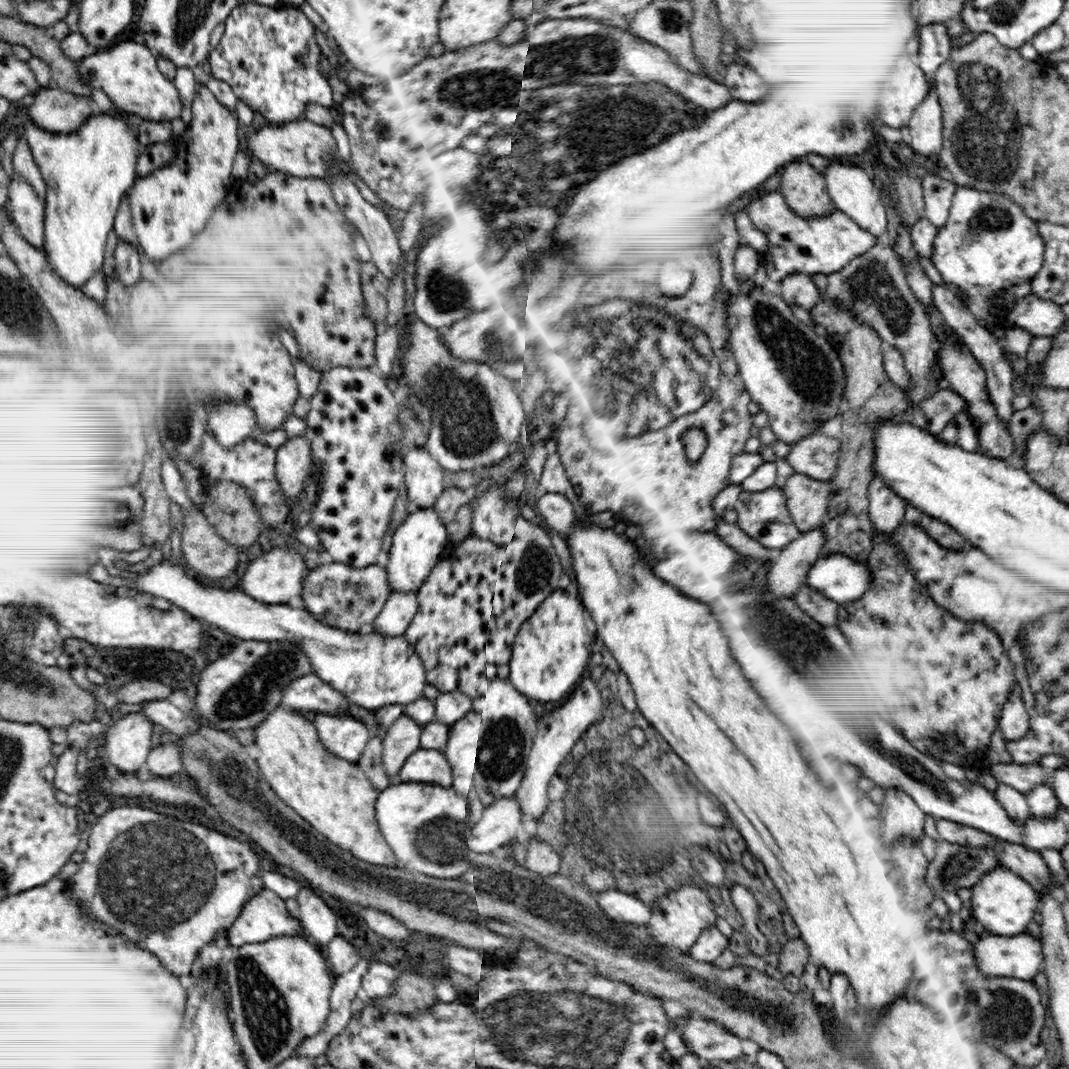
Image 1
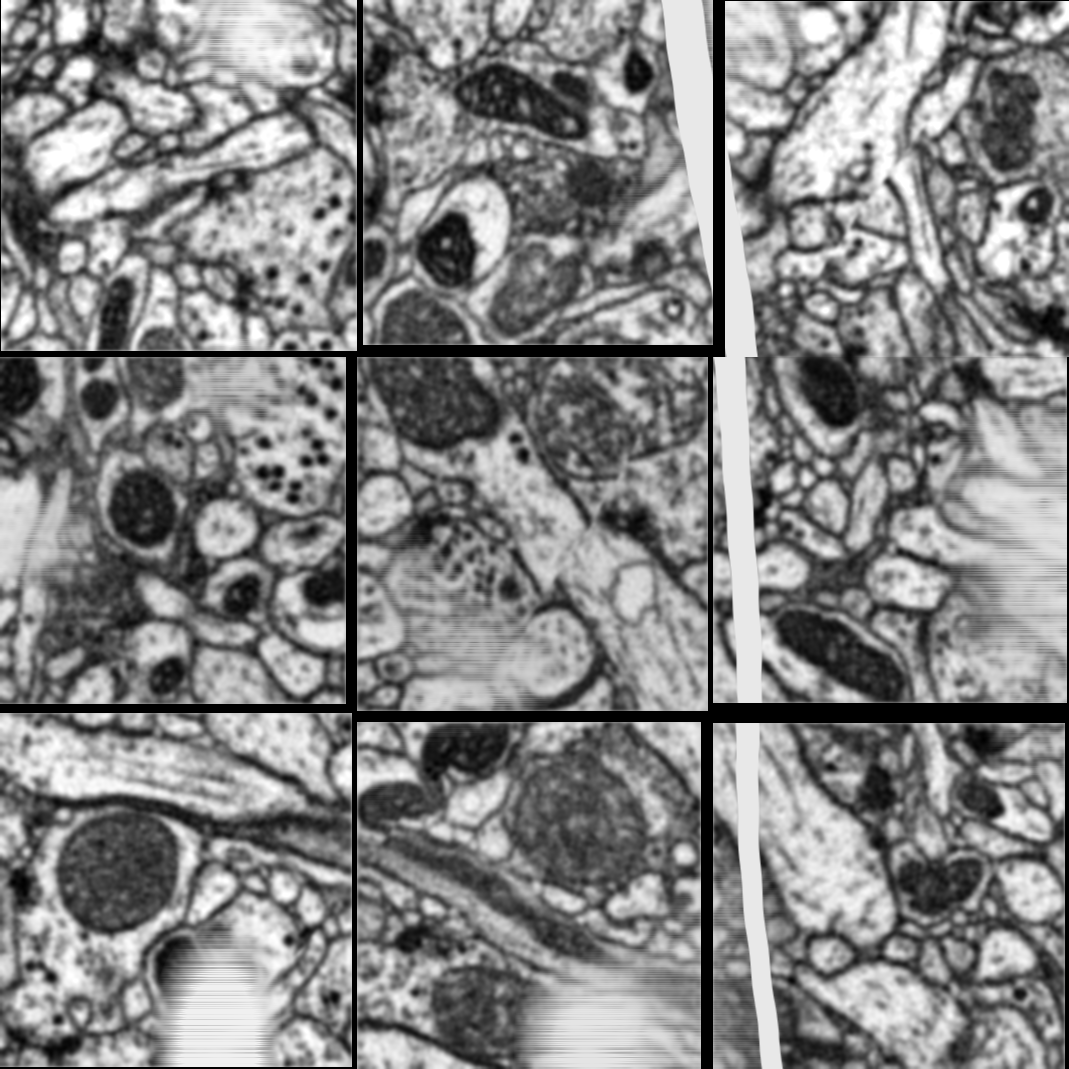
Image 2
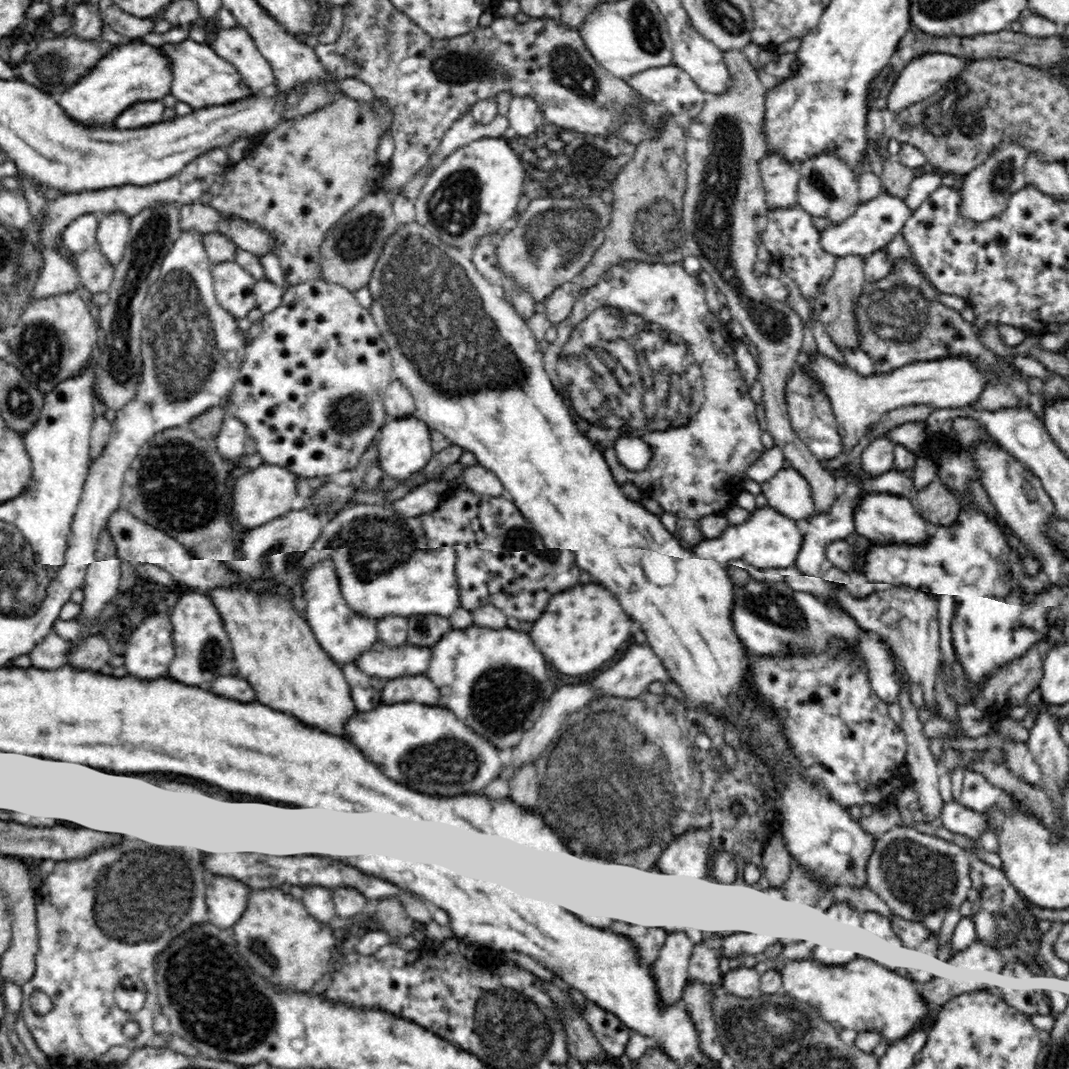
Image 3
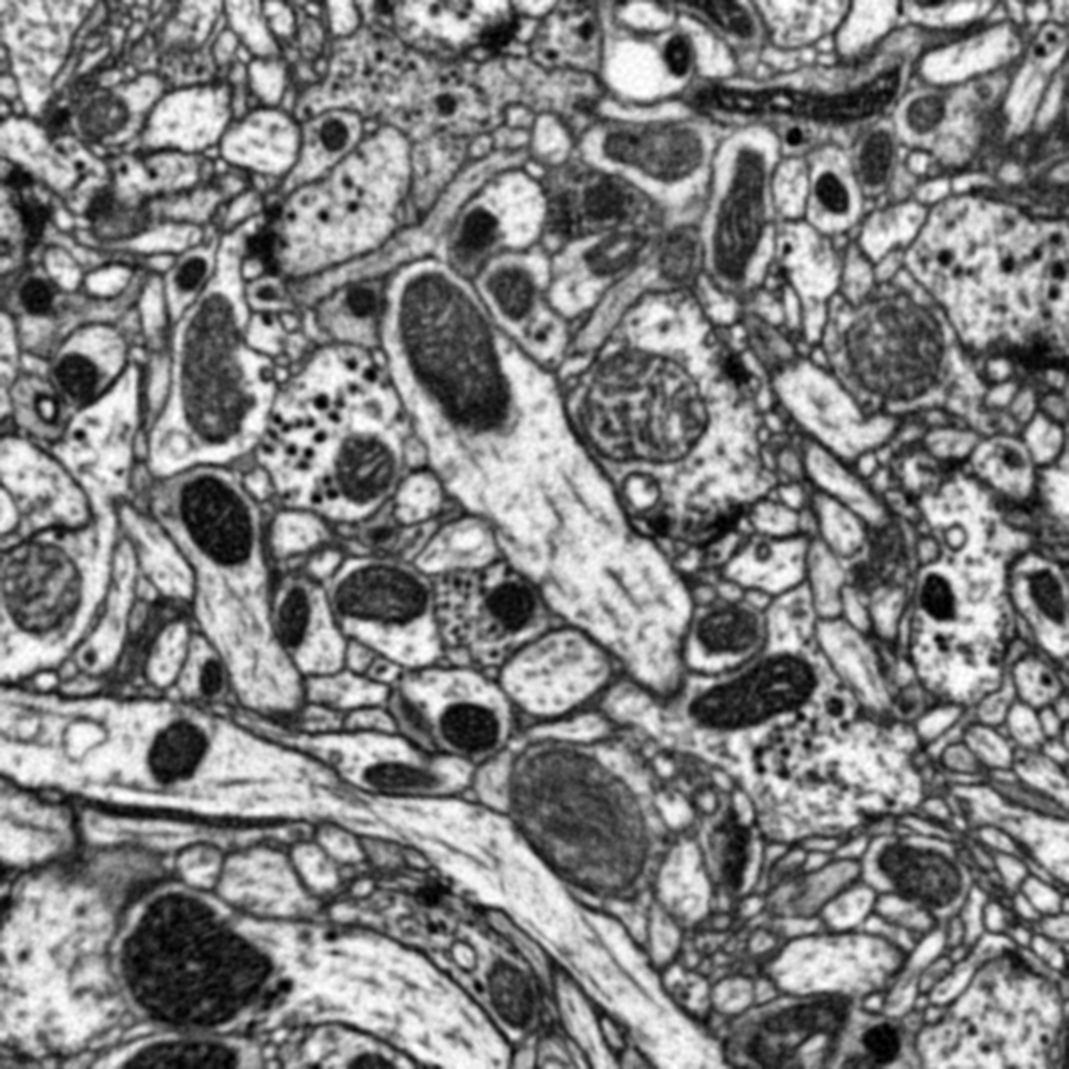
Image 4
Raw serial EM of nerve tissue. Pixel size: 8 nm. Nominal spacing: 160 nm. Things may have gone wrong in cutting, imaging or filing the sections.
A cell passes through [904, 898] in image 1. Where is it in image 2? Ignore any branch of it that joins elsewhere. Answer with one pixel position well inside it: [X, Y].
[929, 836]

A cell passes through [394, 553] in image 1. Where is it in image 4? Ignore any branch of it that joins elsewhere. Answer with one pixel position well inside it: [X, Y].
[418, 498]

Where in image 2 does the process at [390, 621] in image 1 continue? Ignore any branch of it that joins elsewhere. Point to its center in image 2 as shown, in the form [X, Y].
[372, 556]

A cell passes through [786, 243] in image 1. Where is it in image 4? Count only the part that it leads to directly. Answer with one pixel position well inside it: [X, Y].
[896, 226]

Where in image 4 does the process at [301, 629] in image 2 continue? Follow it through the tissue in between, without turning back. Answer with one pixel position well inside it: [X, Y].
[385, 605]

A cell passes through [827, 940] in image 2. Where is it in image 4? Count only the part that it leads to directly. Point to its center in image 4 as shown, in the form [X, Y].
[845, 912]

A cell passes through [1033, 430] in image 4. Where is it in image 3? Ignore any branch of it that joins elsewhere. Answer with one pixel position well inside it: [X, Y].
[1062, 417]

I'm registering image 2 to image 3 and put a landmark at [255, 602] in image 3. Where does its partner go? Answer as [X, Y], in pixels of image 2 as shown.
[206, 627]

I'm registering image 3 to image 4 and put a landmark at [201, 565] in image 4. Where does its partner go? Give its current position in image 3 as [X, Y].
[169, 535]

